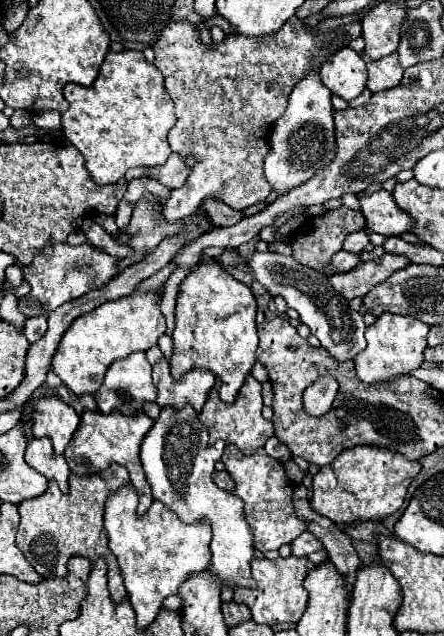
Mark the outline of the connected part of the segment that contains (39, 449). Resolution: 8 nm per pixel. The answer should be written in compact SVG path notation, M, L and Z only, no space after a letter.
M32 438L28 442L28 448L26 448L26 462L36 472L46 476L48 480L56 480L64 494L70 492L70 486L68 486L68 476L70 476L68 464L66 464L64 456L54 456L52 454L50 440L46 440L46 438Z

